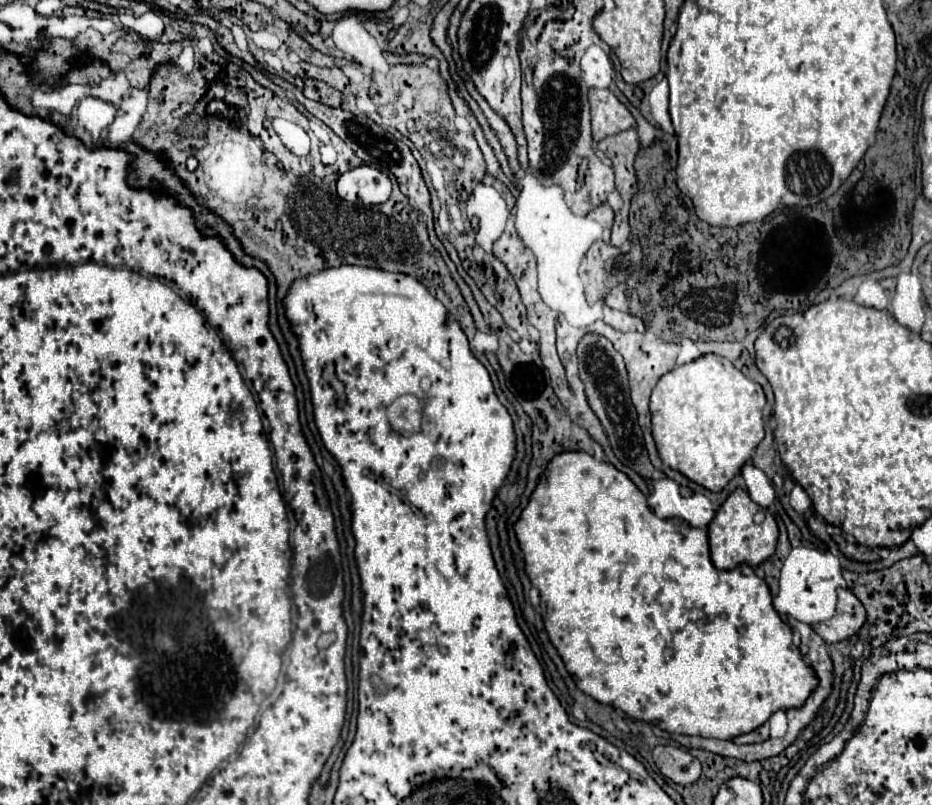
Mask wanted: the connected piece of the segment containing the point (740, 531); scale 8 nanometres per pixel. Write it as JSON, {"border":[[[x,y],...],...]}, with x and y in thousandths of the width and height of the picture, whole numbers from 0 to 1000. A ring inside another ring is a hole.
{"border":[[[789,607],[771,630],[765,647],[761,650],[761,680],[763,680],[763,697],[767,699],[767,704],[784,707],[795,699],[812,704],[832,687],[832,675],[836,665],[834,650],[832,647],[810,650],[808,640],[812,632],[814,627],[802,615],[799,607]]]}

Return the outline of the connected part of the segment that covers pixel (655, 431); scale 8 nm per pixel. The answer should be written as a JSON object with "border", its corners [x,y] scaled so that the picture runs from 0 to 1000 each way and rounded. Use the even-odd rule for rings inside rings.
{"border":[[[752,441],[741,451],[724,456],[707,471],[698,488],[698,535],[709,573],[761,610],[774,610],[795,585],[808,558],[819,545],[819,506],[819,481],[802,471],[774,441]]]}

